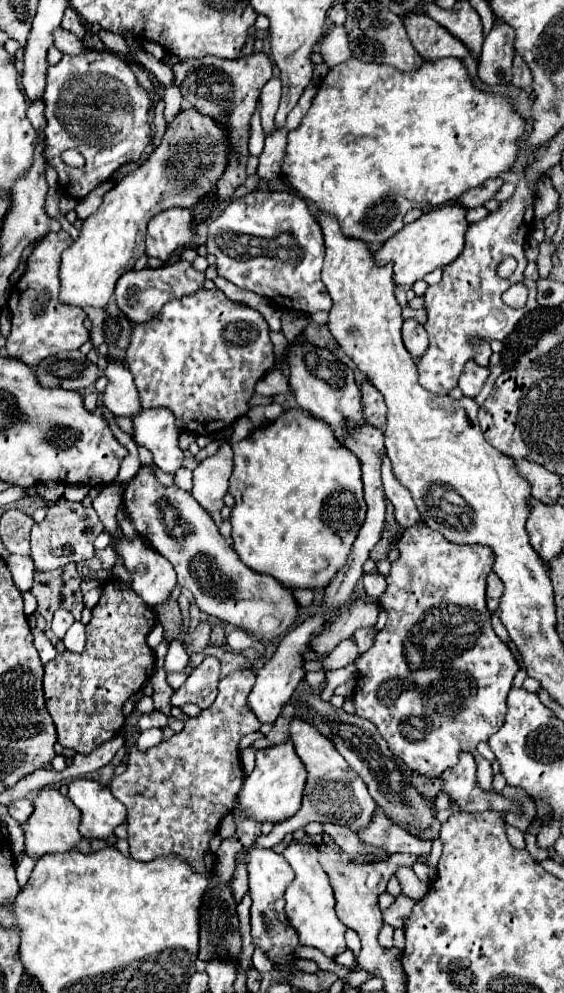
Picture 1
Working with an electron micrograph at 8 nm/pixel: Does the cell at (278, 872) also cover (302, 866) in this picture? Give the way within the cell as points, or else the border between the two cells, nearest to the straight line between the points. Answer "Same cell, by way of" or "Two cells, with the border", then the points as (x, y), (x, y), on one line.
Two cells, with the border (282, 854), (291, 865), (293, 872), (295, 872), (295, 879), (285, 890), (284, 913), (291, 926), (295, 929), (295, 932), (297, 932), (300, 945)

